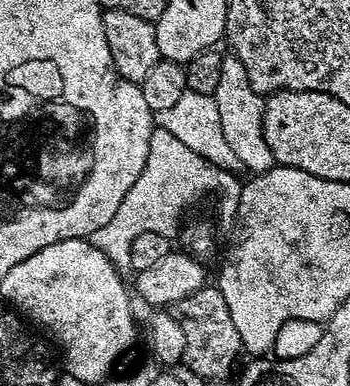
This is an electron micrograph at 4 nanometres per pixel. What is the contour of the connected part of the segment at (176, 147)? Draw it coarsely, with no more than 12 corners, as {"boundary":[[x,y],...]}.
{"boundary":[[154,127],[143,171],[89,241],[128,271],[140,233],[174,239],[187,206],[242,183]]}

